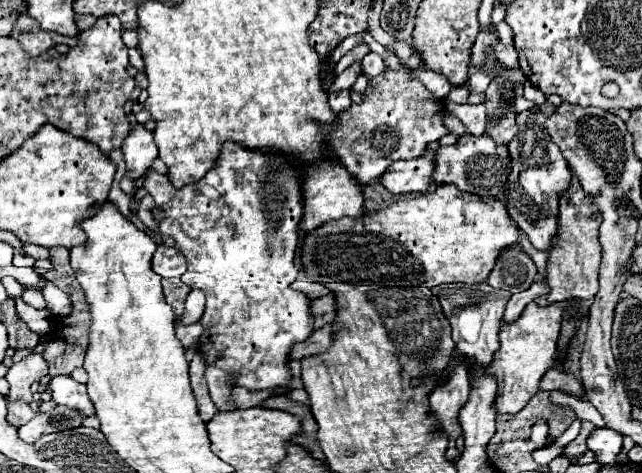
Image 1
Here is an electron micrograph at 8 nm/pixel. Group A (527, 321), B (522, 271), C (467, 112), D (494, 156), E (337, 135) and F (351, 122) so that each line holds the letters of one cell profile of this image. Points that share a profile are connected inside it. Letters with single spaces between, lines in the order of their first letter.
A
B
C
D
E F

